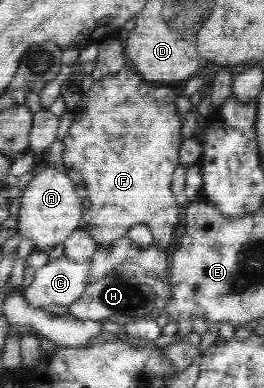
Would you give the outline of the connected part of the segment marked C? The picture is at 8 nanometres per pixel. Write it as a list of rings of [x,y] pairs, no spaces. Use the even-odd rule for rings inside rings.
[[[60,257],[39,267],[33,282],[26,288],[27,300],[39,309],[54,304],[73,304],[86,287],[86,264],[77,264]]]

